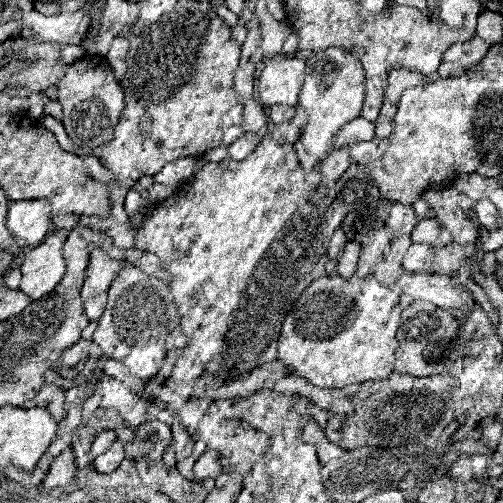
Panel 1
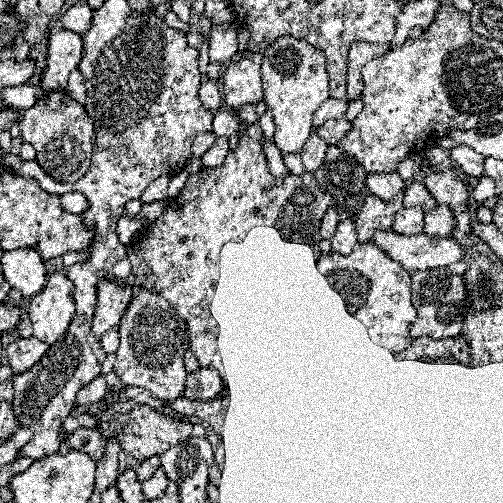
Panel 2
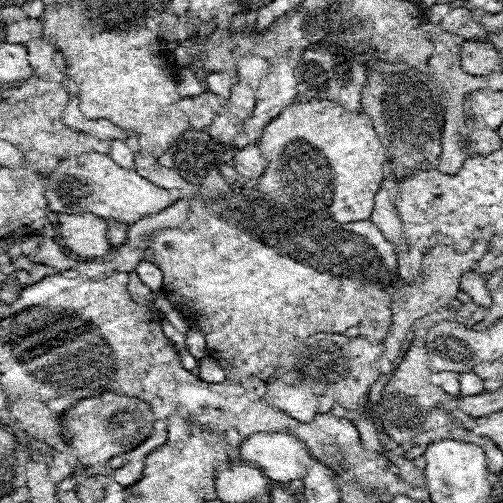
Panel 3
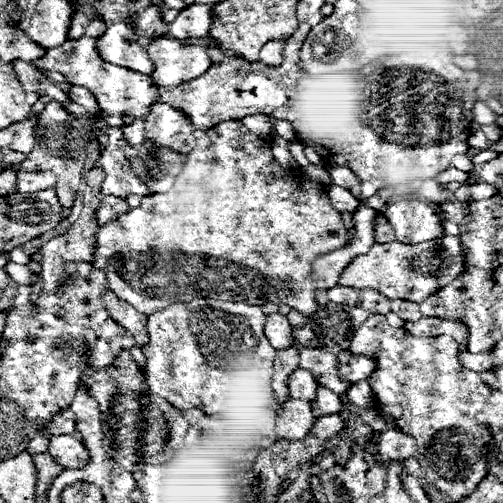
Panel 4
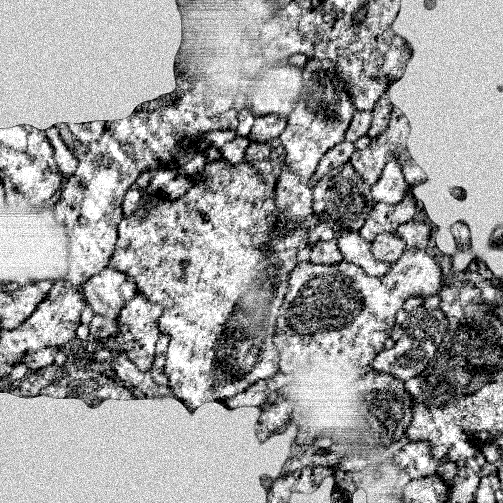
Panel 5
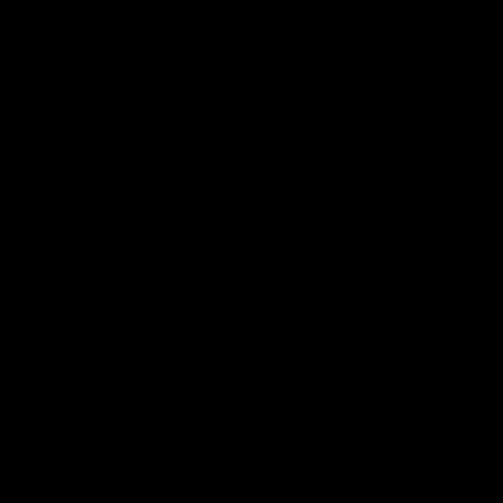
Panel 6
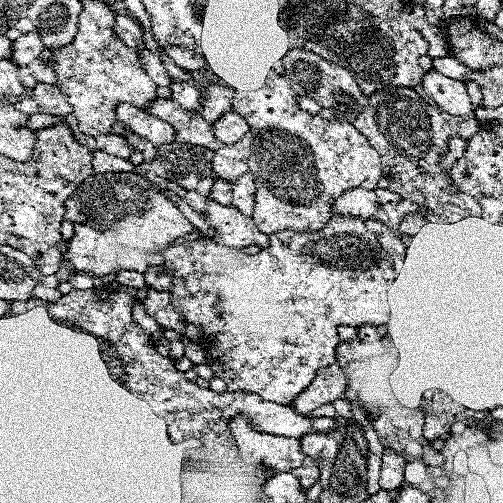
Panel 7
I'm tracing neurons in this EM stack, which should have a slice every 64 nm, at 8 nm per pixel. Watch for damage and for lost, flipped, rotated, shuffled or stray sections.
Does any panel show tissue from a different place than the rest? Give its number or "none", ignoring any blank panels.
none

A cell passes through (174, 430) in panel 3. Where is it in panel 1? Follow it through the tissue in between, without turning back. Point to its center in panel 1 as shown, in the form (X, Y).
(102, 174)

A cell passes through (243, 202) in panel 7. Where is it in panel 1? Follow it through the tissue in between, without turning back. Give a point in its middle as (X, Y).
(347, 266)

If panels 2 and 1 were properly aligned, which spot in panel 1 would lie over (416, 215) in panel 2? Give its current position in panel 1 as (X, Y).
(420, 251)

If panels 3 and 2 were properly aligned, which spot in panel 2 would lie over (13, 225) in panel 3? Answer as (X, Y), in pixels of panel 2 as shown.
(243, 11)

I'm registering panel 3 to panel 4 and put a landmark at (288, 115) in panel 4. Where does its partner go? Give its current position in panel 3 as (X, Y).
(179, 373)

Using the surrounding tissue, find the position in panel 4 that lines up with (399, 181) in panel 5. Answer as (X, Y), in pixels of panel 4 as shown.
(368, 366)

